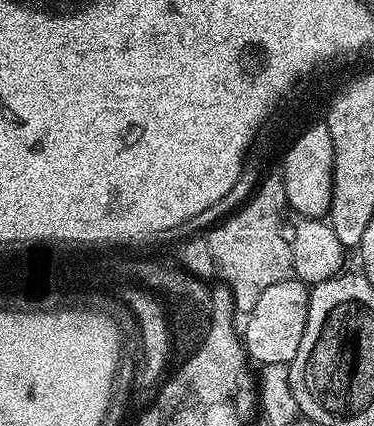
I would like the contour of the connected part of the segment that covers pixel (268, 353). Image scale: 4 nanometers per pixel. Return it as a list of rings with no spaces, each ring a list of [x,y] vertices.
[[[288,277],[269,285],[257,305],[246,312],[247,324],[241,327],[241,338],[248,356],[256,364],[286,363],[291,364],[297,357],[297,349],[301,349],[301,337],[305,337],[305,321],[309,317],[308,284],[296,277]]]

